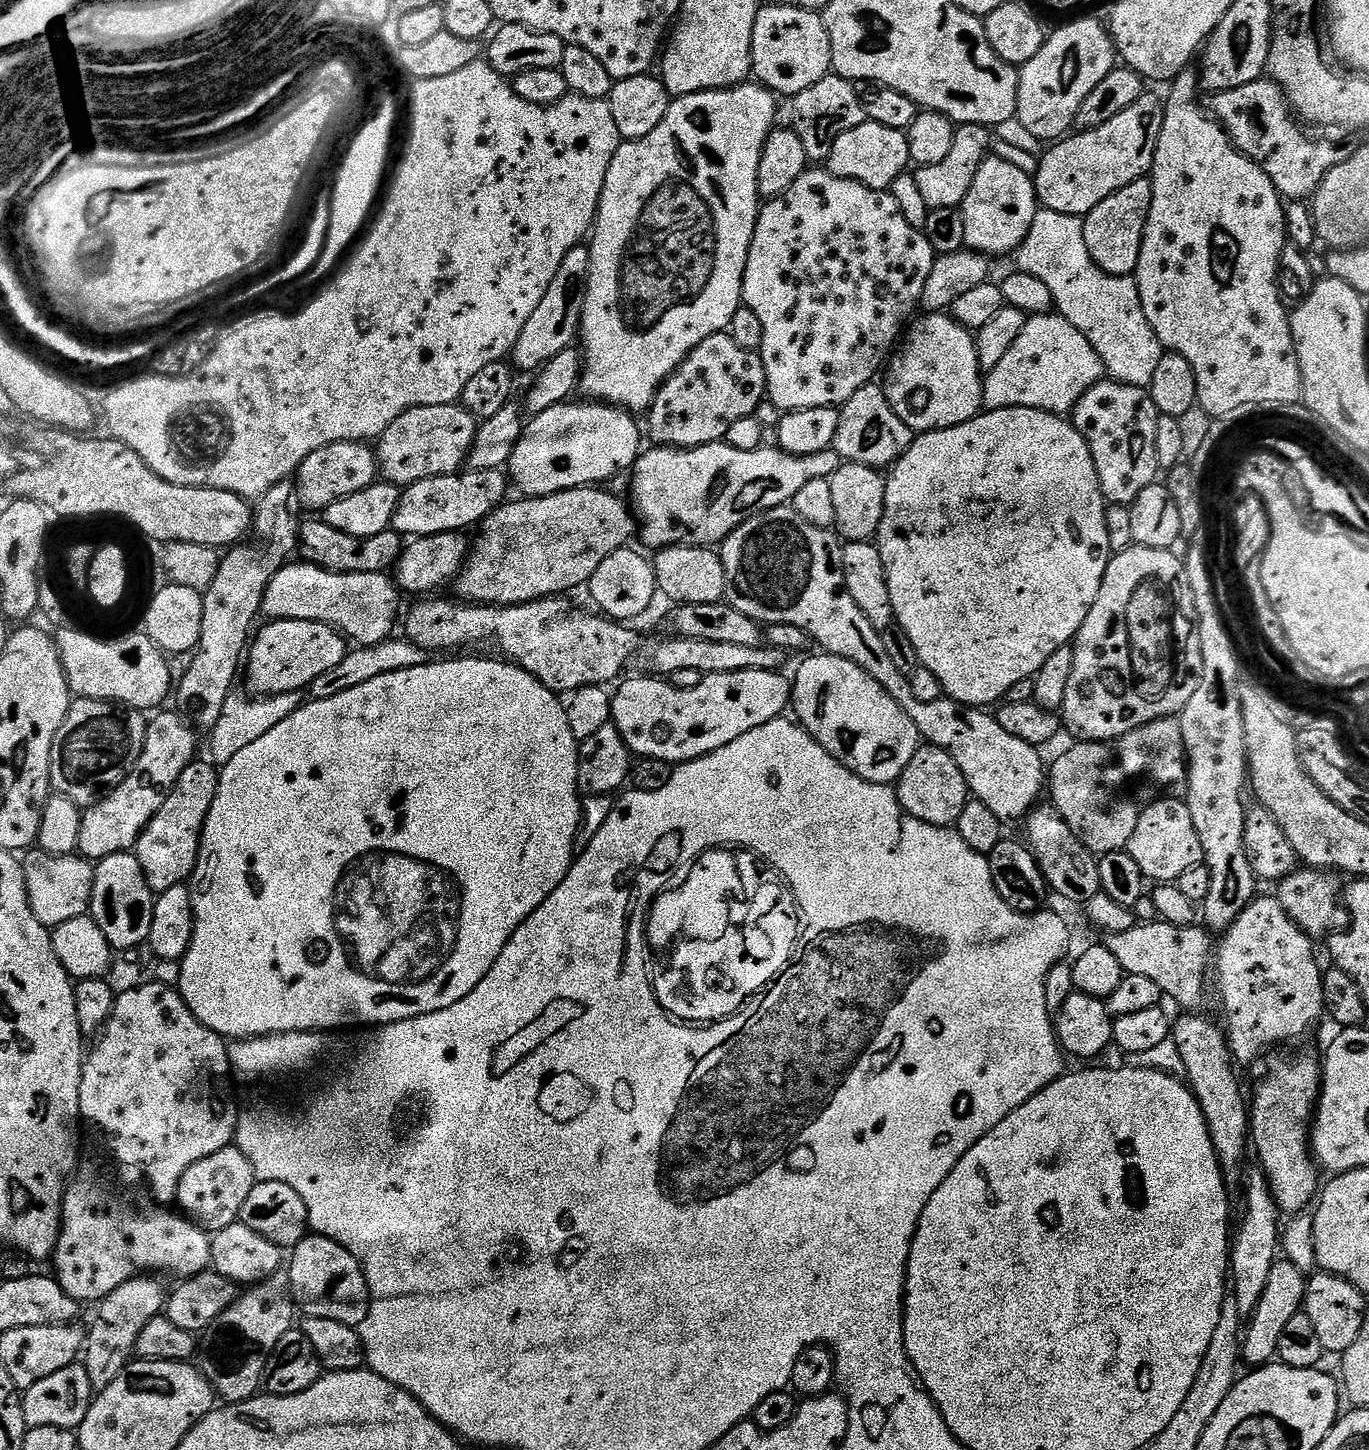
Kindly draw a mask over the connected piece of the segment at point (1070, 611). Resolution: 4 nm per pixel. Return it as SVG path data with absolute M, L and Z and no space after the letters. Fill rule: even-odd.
M1033 408L984 410L970 422L962 422L958 426L937 432L919 433L906 450L906 454L902 454L902 458L891 465L890 471L887 473L886 506L878 533L878 547L882 554L882 566L886 570L886 582L890 586L890 602L894 606L895 623L904 631L906 638L910 638L910 642L914 642L917 661L926 670L930 670L930 674L934 674L934 678L938 678L947 699L956 700L959 704L966 704L969 708L979 709L1003 701L1008 695L1010 686L1014 686L1014 682L1033 679L1037 670L1046 662L1046 658L1050 658L1050 654L1054 654L1054 650L1069 647L1075 641L1082 622L1086 622L1086 614L1090 614L1090 606L1094 606L1094 598L1098 598L1098 590L1102 590L1102 578L1106 574L1108 564L1114 555L1110 550L1110 537L1106 535L1106 501L1100 489L1098 470L1094 470L1094 458L1090 454L1090 446L1086 442L1086 438L1082 438L1082 434L1073 426L1071 419L1054 412L1043 412Z

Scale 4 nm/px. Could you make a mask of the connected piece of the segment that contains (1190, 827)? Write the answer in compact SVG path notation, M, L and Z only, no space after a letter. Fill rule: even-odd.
M1183 799L1156 800L1149 808L1141 807L1136 818L1134 838L1130 838L1126 850L1130 858L1138 862L1138 870L1142 870L1145 881L1157 885L1171 884L1182 878L1186 870L1194 870L1194 866L1204 863L1202 842L1198 842L1194 818L1190 818L1190 810Z

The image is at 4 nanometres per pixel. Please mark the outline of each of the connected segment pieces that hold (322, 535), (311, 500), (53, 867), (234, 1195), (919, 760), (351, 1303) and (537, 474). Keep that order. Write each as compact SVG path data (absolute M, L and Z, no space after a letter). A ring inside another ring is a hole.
M323 518L308 521L305 519L300 527L298 548L302 556L304 552L303 559L307 563L317 564L328 572L341 572L342 574L387 573L400 559L402 537L399 532L389 530L382 534L374 534L374 538L353 538L350 534L342 534L342 530L334 530L334 526L330 526Z
M338 442L322 446L322 450L314 450L310 458L301 462L294 474L294 496L308 508L323 510L330 506L330 502L338 502L338 498L346 498L346 494L366 490L377 480L376 453L367 443Z
M32 850L23 857L22 867L24 869L24 881L28 891L30 910L34 910L34 918L38 918L38 922L42 922L45 928L49 930L57 928L62 922L70 922L70 918L78 918L91 909L92 887L94 886L96 869L83 856L79 854L51 856L48 852Z
M229 1146L218 1150L218 1154L210 1154L210 1158L202 1158L202 1162L196 1162L190 1166L190 1170L186 1170L180 1179L176 1204L193 1224L199 1224L201 1228L215 1234L239 1221L242 1205L257 1183L254 1170L242 1150Z
M920 747L914 754L914 758L910 758L910 766L906 766L906 770L902 770L900 779L896 781L894 787L898 802L903 806L904 811L908 815L926 822L930 828L952 828L970 799L966 778L962 774L962 770L958 770L958 762L954 762L954 758L945 748Z
M309 1234L304 1237L298 1246L291 1249L290 1256L292 1261L287 1261L286 1272L288 1268L287 1283L290 1285L290 1291L298 1305L299 1311L305 1317L314 1318L334 1318L334 1322L351 1324L358 1326L368 1316L368 1306L370 1297L368 1294L368 1283L364 1277L364 1271L359 1262L349 1254L338 1242L334 1242L325 1236Z
M565 402L554 406L550 410L546 410L542 414L531 417L527 421L524 429L524 434L521 436L518 446L514 446L514 454L510 458L510 462L506 465L507 475L510 477L511 483L514 485L517 493L523 494L525 497L531 498L534 496L549 496L550 494L558 494L559 492L565 492L571 488L587 488L589 486L600 486L608 480L611 476L616 476L619 472L627 473L629 469L635 465L636 459L640 456L642 451L642 445L640 445L640 432L642 436L642 428L636 425L637 417L633 413L615 407L610 404L601 404L599 402L583 402L584 404L572 404L573 402Z

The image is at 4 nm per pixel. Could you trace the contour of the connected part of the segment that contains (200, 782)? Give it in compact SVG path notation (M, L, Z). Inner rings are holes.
M197 758L186 766L186 770L182 770L166 802L162 802L162 810L154 814L136 843L134 854L153 893L159 894L170 890L170 886L191 881L192 871L196 869L204 823L210 814L210 806L214 806L214 798L220 785L217 765L205 760Z

